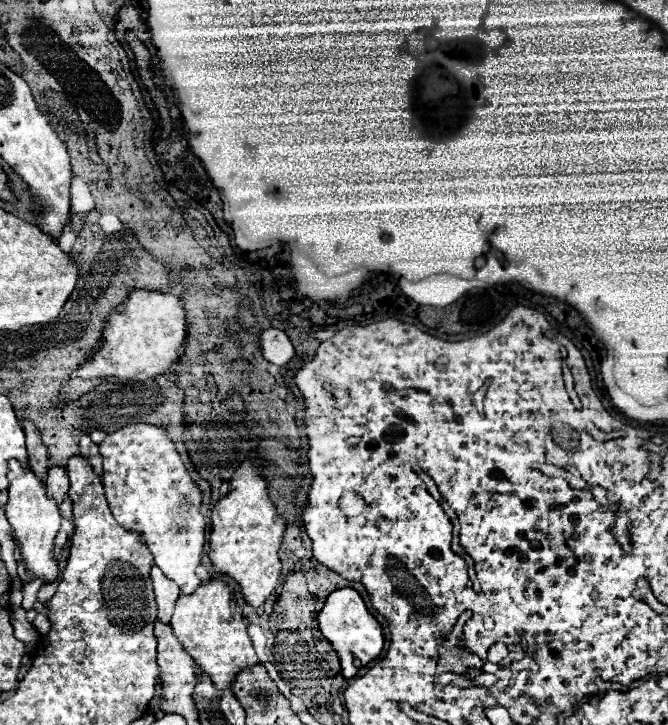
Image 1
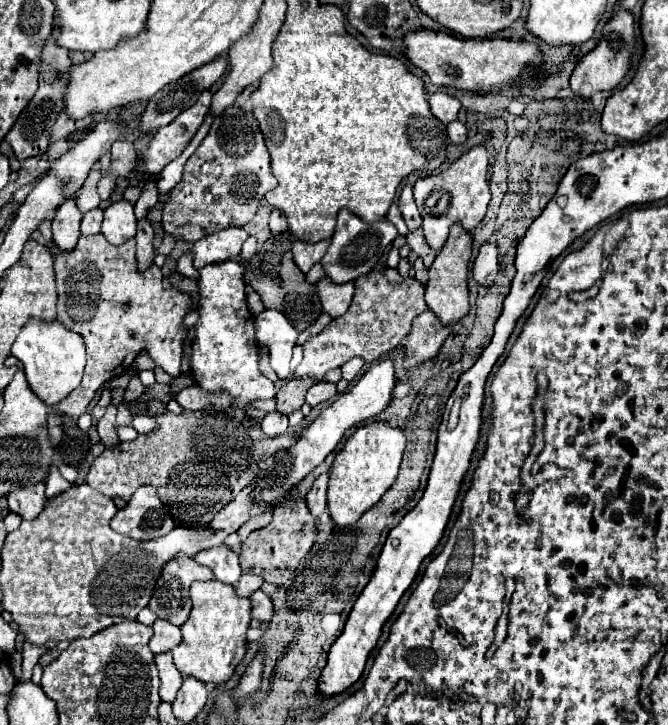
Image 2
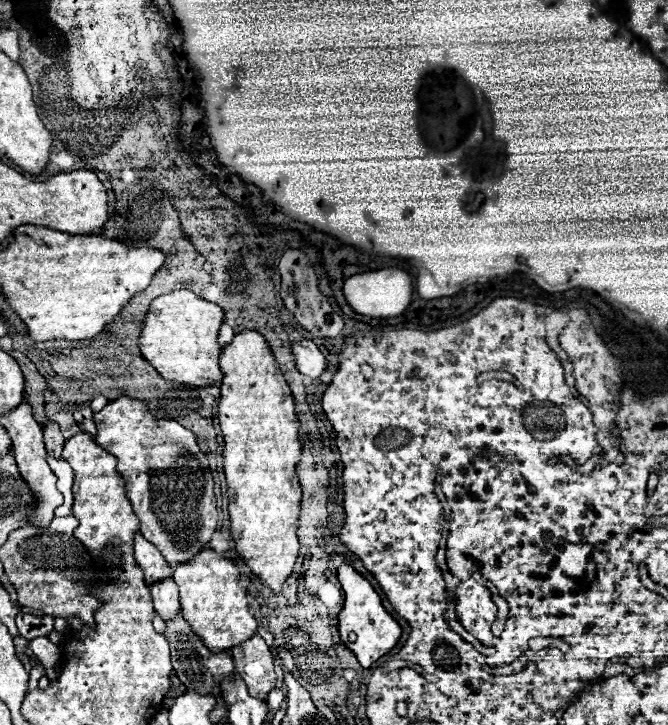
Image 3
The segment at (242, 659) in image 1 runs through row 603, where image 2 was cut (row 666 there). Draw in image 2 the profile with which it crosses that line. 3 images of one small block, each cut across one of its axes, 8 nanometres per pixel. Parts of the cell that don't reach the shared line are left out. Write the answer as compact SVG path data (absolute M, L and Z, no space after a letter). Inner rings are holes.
M218 580L192 582L190 598L192 598L192 612L190 612L188 620L180 626L182 642L172 650L174 664L184 676L194 676L194 678L198 678L202 682L222 684L234 674L234 668L238 666L238 662L246 654L246 630L250 626L250 600L248 598L240 598L236 594L234 586L220 584Z

